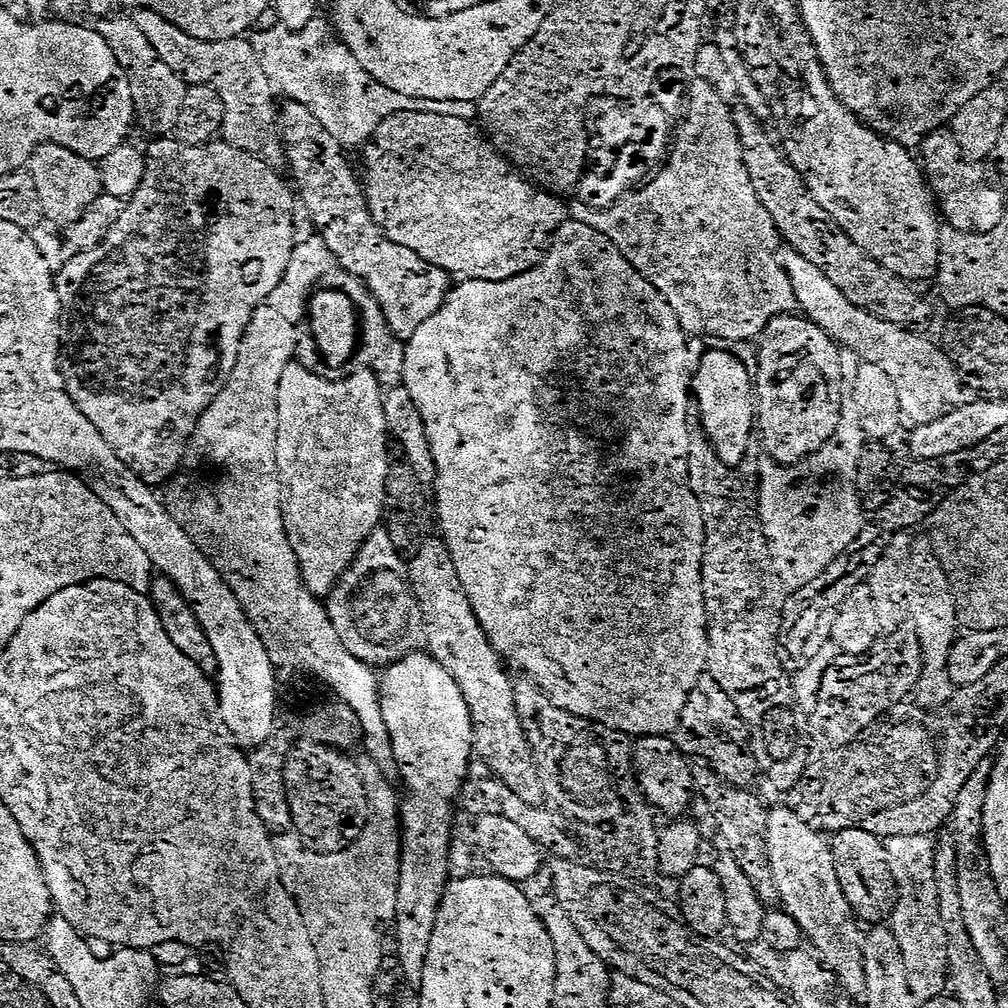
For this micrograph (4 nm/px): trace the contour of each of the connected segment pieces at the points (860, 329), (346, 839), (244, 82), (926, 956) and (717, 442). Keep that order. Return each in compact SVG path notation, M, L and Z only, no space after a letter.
M791 250L785 251L782 263L785 274L790 278L790 286L794 286L799 311L807 319L813 320L831 340L840 345L841 349L848 351L849 348L854 355L861 356L859 359L863 363L879 367L891 380L890 386L897 407L900 406L901 410L912 420L913 425L937 421L938 418L952 413L954 409L962 405L966 398L961 393L963 386L954 374L952 362L949 361L948 356L944 354L937 343L928 338L923 340L922 337L915 336L912 333L915 331L909 330L907 327L891 324L858 306L854 306L850 302L850 298L846 298L846 294L842 290L838 290L838 286L834 286L834 282L830 282L830 278L826 278L826 274L822 274L822 270L818 270L818 266L814 266L814 262L806 262L806 258L802 258L802 254Z
M301 740L287 749L284 757L286 794L290 798L292 827L305 849L320 853L338 852L342 848L347 848L349 843L360 835L366 823L366 813L370 808L370 800L364 797L366 780L363 775L360 777L360 768L350 756L347 751L314 741Z
M160 16L160 28L168 28L168 44L176 44L176 52L172 52L172 60L165 60L164 64L168 66L175 74L177 74L188 86L191 87L208 87L217 92L221 96L223 104L223 118L221 119L221 127L219 135L223 143L238 148L238 141L251 131L257 131L262 136L279 135L279 109L276 104L276 94L269 79L263 74L256 72L257 51L254 50L249 39L236 37L234 39L222 40L204 40L191 38L190 34L180 28L174 26L168 19Z
M886 836L883 837L883 842L888 865L896 883L896 906L893 908L890 917L890 929L893 932L897 950L902 954L902 962L909 968L910 994L918 1002L933 1000L938 996L945 995L950 984L946 926L942 926L942 914L938 906L938 882L934 878L937 841L932 836Z
M710 350L697 359L692 378L692 391L695 405L698 404L700 422L710 448L718 448L720 456L727 462L738 462L748 438L750 426L750 390L748 379L751 371L730 352Z

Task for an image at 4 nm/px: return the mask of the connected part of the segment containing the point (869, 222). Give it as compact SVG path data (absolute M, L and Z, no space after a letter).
M832 88L829 92L820 92L820 112L816 112L814 122L810 120L808 124L808 142L802 142L806 146L782 146L782 150L790 150L788 161L798 170L798 174L802 174L810 194L818 198L818 206L822 206L822 210L826 210L826 214L830 214L830 218L846 230L846 234L866 255L898 278L909 282L931 281L937 275L939 266L939 232L942 224L923 167L904 145L879 136L873 128L868 128L857 116L850 114L839 98L832 100L833 96Z

